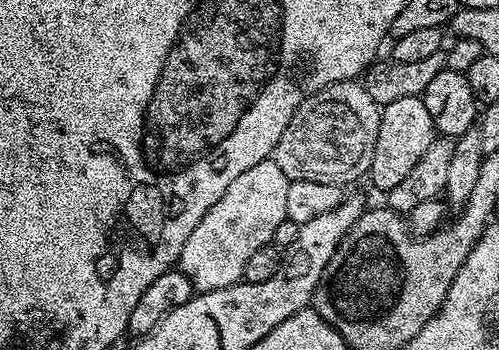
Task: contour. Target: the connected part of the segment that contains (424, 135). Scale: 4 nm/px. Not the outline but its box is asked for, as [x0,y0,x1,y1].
[368,97,438,192]

